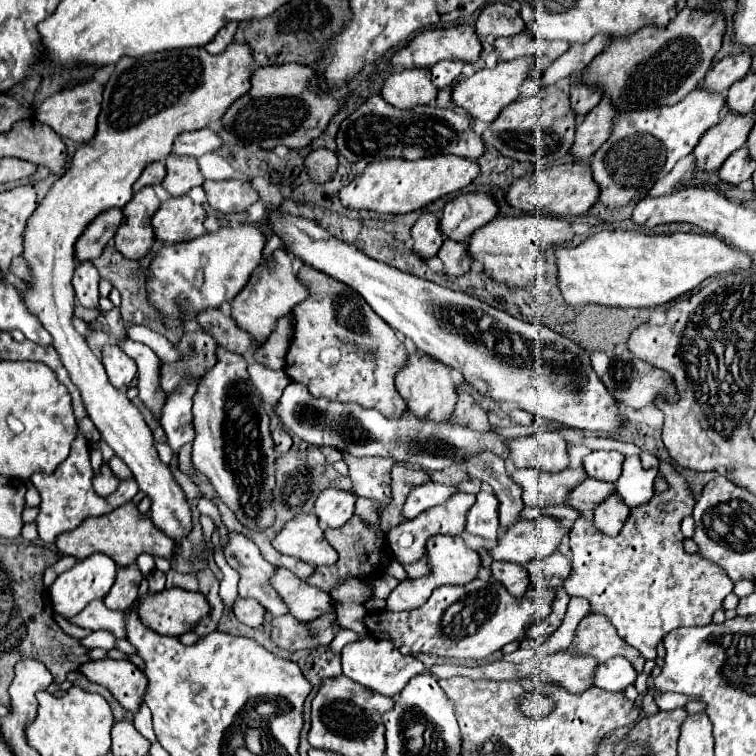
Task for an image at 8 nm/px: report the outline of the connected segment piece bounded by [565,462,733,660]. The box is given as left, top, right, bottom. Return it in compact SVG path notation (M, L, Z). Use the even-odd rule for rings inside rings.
M661 462L659 472L669 482L669 490L663 494L655 494L649 504L637 506L631 510L623 530L619 536L609 538L597 532L591 520L585 516L577 518L571 534L571 554L573 554L573 570L565 580L565 590L569 596L587 598L591 604L591 612L607 616L607 620L615 626L617 634L637 648L645 660L657 658L657 644L675 628L681 626L703 626L711 622L715 610L721 610L723 598L733 590L733 582L725 576L723 568L703 560L697 554L687 554L683 550L683 534L681 534L681 520L683 516L691 514L695 498L687 488L687 482L673 470L671 464Z

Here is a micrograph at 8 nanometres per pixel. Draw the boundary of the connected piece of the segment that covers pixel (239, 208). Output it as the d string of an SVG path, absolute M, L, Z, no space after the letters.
M207 180L203 184L203 190L207 194L207 204L223 214L243 212L259 198L251 182L241 182L241 180L221 180L221 182Z

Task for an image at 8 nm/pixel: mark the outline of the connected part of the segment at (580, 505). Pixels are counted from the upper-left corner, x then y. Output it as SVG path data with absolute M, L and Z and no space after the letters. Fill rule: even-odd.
M587 478L583 484L579 484L579 488L575 488L569 506L579 510L579 512L593 512L595 506L599 506L613 492L615 492L615 484Z

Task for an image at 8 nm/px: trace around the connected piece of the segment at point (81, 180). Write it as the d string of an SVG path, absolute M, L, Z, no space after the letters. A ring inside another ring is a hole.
M231 42L221 54L209 54L205 48L197 46L119 60L105 84L97 134L77 148L69 170L37 204L23 232L21 256L33 274L31 284L27 282L21 292L23 302L51 334L53 348L69 370L73 384L79 388L87 416L101 432L101 438L125 460L139 490L151 498L149 516L153 524L177 542L191 532L191 510L185 492L175 482L171 470L161 462L153 432L145 424L141 412L131 404L125 392L109 382L105 366L73 326L75 290L71 288L71 276L77 268L75 242L101 212L113 206L125 206L133 198L135 180L147 164L169 156L175 136L217 122L229 104L249 90L251 68L251 50L239 42Z

